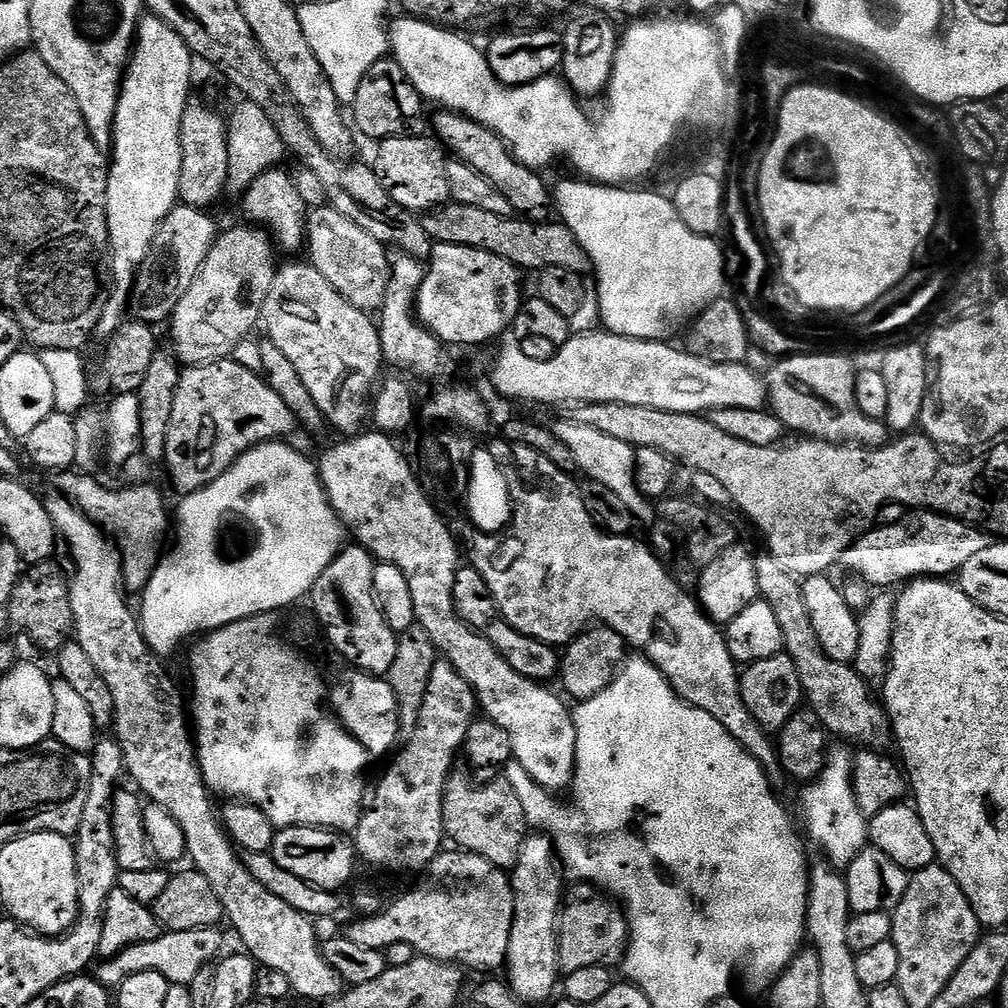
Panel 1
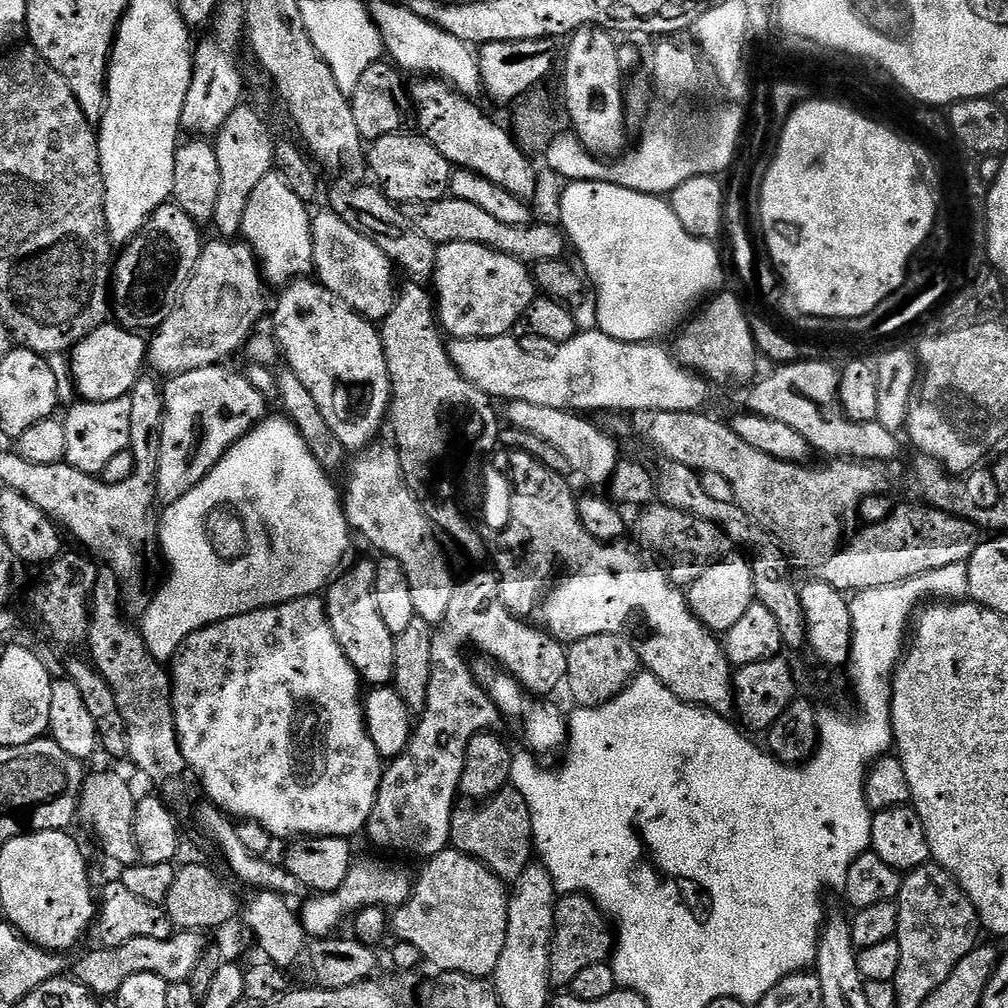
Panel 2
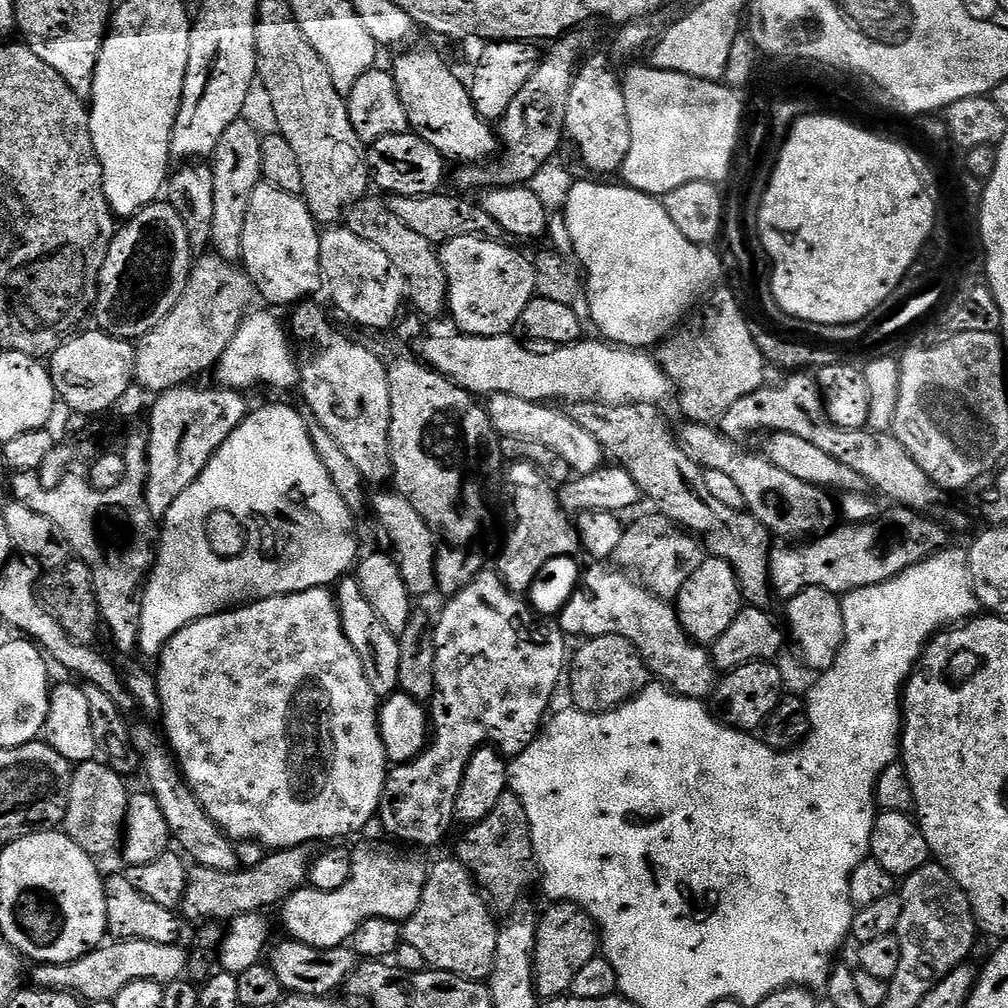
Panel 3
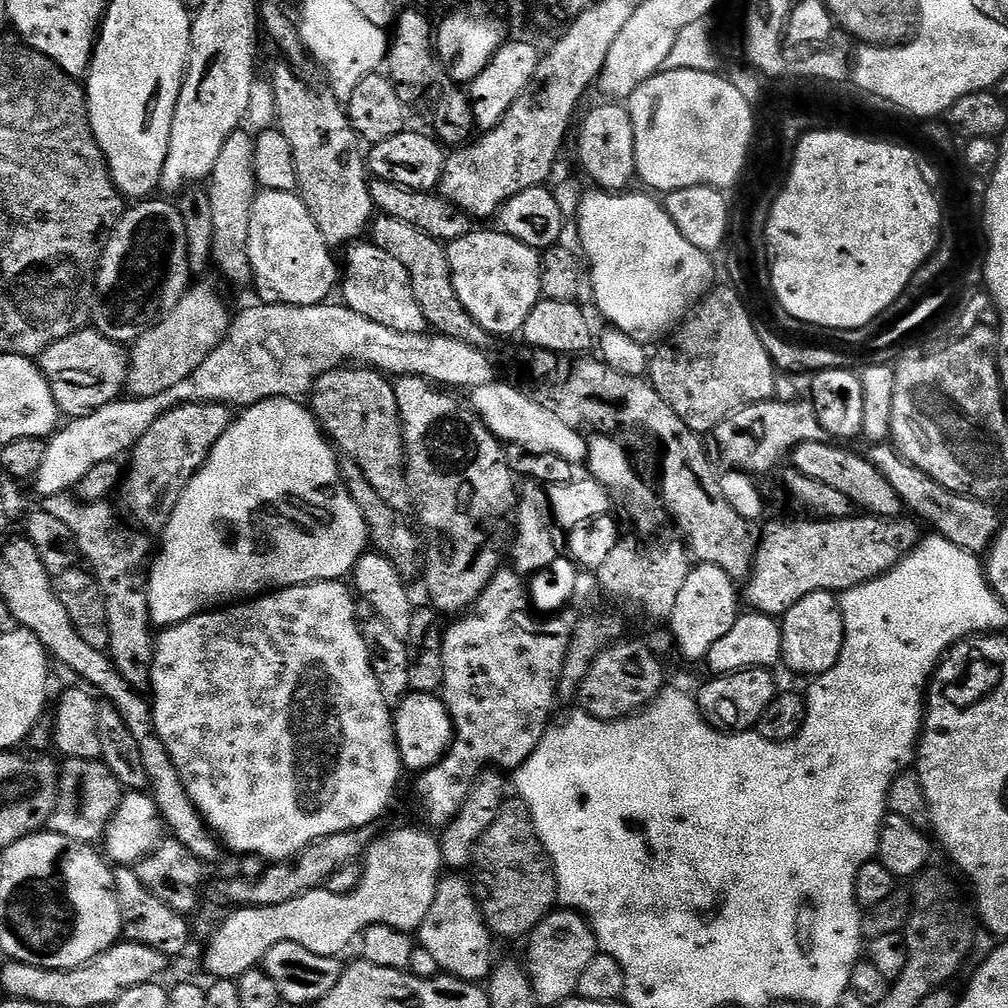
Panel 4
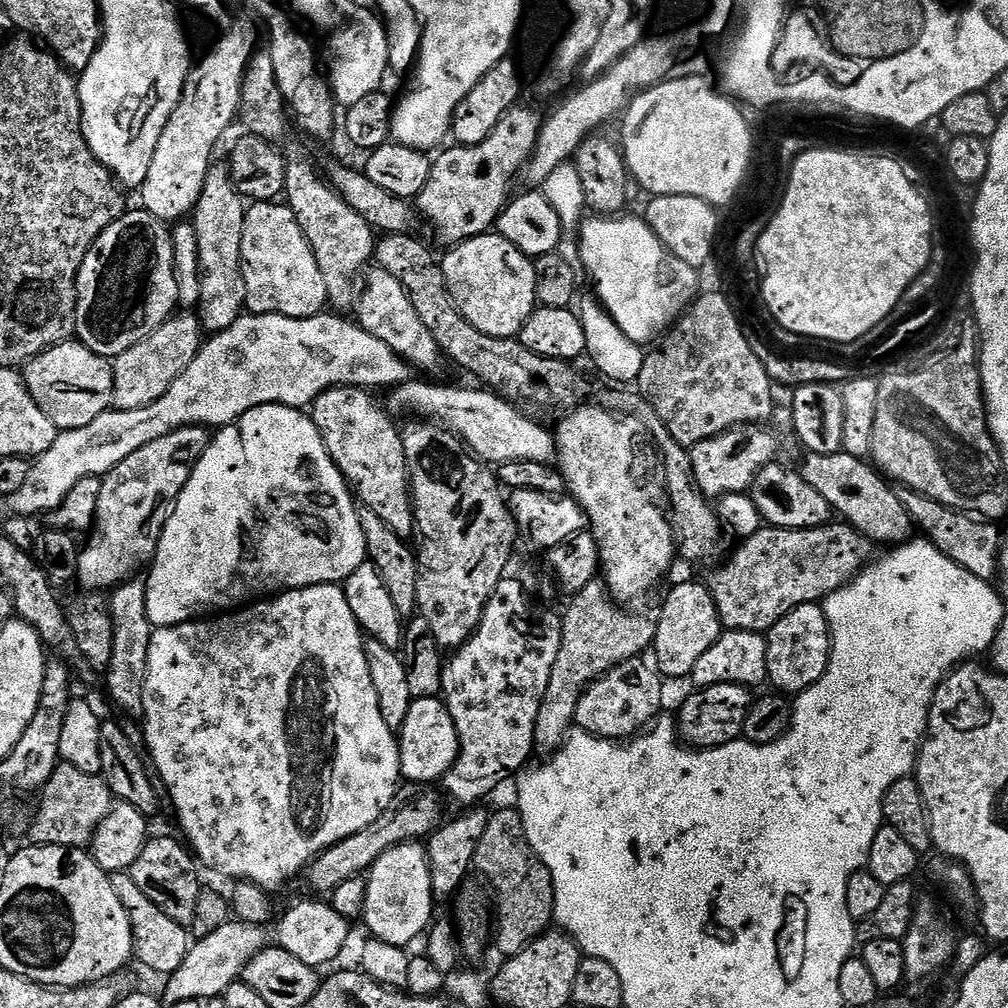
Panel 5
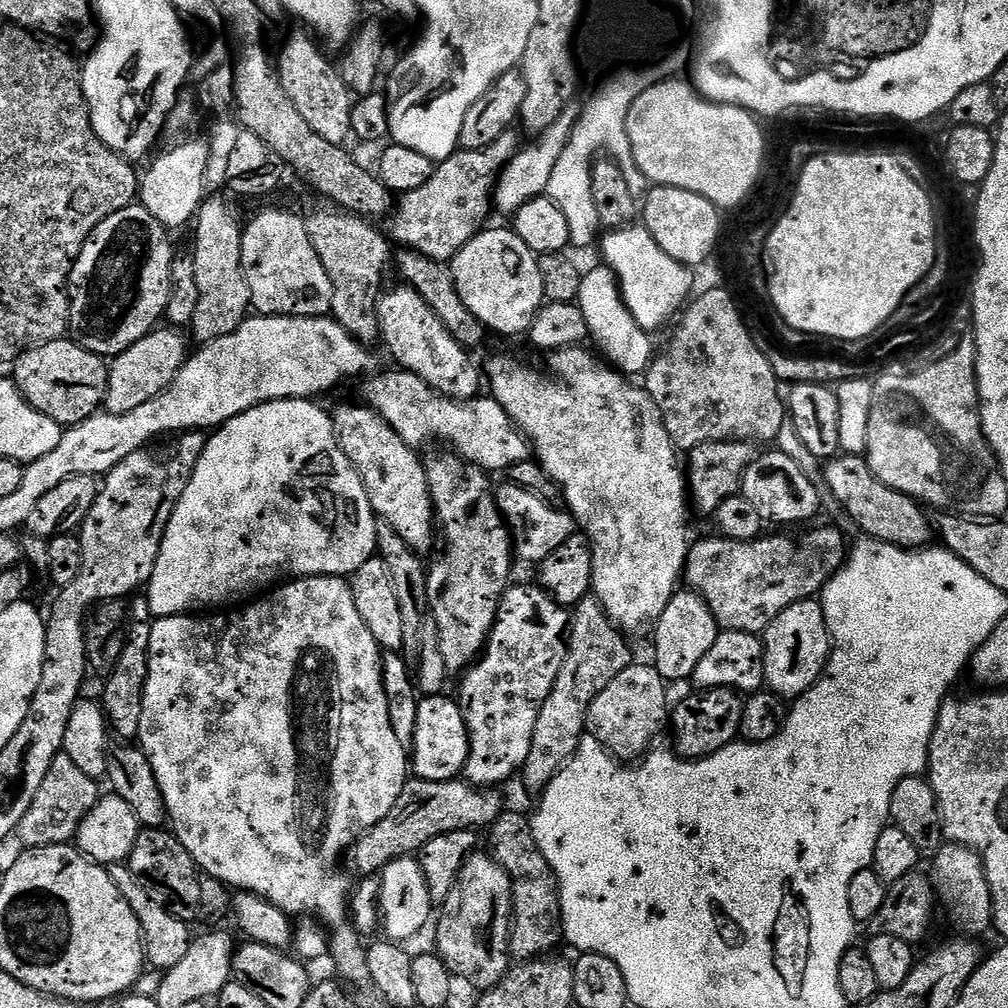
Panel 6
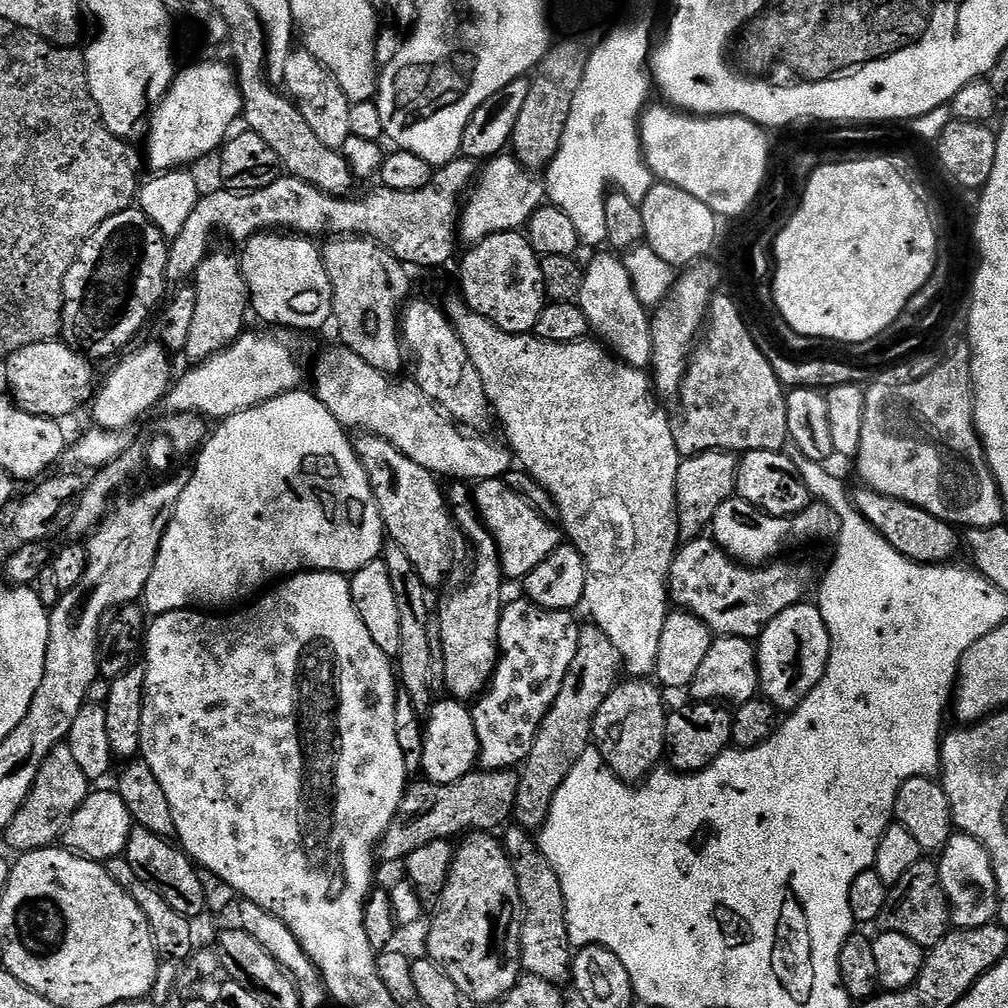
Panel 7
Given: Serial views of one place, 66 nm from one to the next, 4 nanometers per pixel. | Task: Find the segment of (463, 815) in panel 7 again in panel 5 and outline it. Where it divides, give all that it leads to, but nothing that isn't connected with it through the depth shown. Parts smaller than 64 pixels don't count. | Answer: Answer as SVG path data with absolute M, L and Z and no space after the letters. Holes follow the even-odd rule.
M405 783L396 789L396 796L390 802L390 806L386 806L386 810L382 810L382 814L378 814L374 822L361 826L354 834L342 838L320 853L306 869L308 884L316 891L313 893L330 894L338 886L342 886L342 882L367 873L378 862L378 858L395 844L431 836L442 823L441 793L436 793L434 789L432 784Z

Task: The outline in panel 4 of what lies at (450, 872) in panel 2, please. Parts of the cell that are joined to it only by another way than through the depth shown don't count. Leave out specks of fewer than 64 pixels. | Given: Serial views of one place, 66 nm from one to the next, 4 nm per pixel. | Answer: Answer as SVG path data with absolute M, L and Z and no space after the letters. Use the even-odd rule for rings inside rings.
M448 874L439 881L433 906L418 931L418 944L438 962L441 973L457 976L460 980L484 982L491 977L494 967L494 937L488 930L481 901L480 904L476 901L471 886L464 878L460 874Z

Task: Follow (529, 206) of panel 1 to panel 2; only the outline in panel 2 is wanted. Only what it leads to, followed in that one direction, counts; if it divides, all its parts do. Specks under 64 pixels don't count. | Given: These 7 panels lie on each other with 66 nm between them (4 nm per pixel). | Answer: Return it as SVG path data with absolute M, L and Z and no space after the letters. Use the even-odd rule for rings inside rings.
M416 78L410 84L410 108L414 113L419 135L425 136L457 169L472 172L489 180L494 186L514 194L514 198L528 202L536 192L536 168L528 156L512 141L513 133L491 120L476 105L475 99L456 91L451 84L439 78Z

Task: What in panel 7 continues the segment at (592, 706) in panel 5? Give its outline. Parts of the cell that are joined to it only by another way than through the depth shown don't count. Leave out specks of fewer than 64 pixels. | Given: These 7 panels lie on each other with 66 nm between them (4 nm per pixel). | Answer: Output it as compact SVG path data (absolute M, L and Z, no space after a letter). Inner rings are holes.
M628 678L617 683L612 693L598 706L598 714L592 723L592 744L595 751L600 753L604 760L604 766L614 773L617 778L626 784L633 786L648 779L648 776L661 767L666 753L666 722L668 721L669 709L664 708L665 693L651 679Z

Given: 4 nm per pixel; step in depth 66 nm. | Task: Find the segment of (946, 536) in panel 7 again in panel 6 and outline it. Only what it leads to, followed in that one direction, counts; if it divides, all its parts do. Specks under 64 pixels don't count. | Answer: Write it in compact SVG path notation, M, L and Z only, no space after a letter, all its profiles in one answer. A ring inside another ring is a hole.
M840 454L827 461L824 468L823 483L825 485L828 484L827 491L839 502L841 509L845 513L848 511L849 518L856 520L857 526L861 528L859 531L863 535L909 550L923 550L933 543L934 528L930 523L930 516L928 520L927 514L929 515L929 513L917 501L913 500L912 497L883 484L870 470L870 466L864 456Z

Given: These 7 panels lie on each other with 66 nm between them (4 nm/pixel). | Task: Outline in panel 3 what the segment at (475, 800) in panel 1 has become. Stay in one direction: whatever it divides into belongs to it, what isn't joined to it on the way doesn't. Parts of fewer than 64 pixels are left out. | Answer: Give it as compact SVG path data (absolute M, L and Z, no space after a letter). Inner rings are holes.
M511 790L505 792L498 806L485 820L465 827L463 831L464 837L456 844L455 859L468 867L476 883L487 893L497 909L515 909L519 905L516 903L531 890L532 883L538 880L530 822L519 796Z

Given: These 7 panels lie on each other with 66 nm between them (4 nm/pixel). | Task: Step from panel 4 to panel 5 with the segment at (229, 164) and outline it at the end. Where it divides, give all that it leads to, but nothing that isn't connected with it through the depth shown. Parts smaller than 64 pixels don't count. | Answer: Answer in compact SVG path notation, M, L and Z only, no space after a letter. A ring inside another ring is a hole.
M213 166L208 172L200 201L194 209L194 223L199 236L200 277L202 278L198 315L203 327L212 334L229 328L242 315L248 303L242 262L245 211L245 197L231 171L227 167Z

